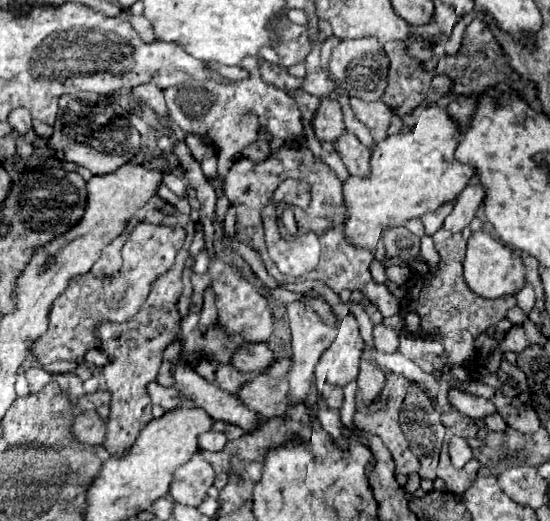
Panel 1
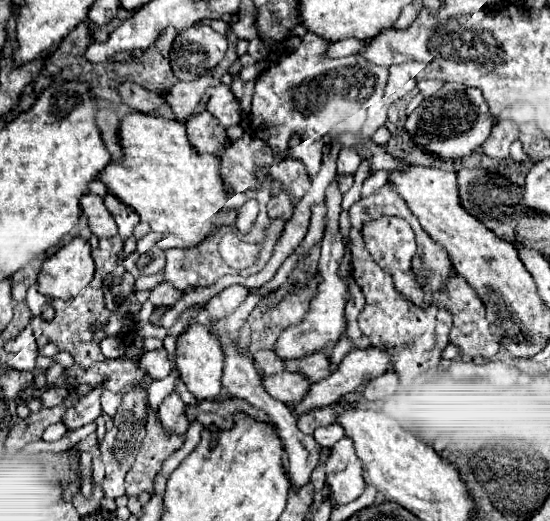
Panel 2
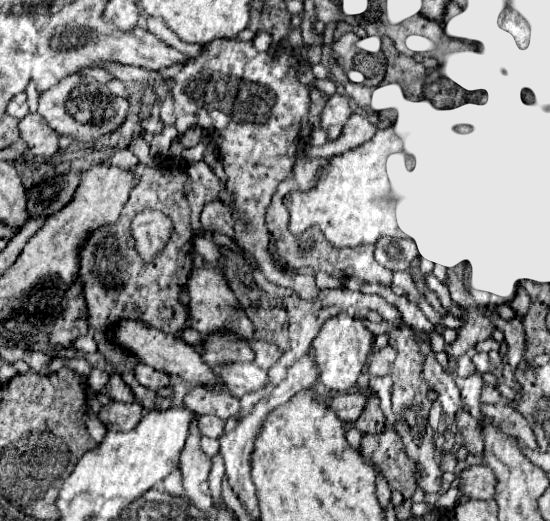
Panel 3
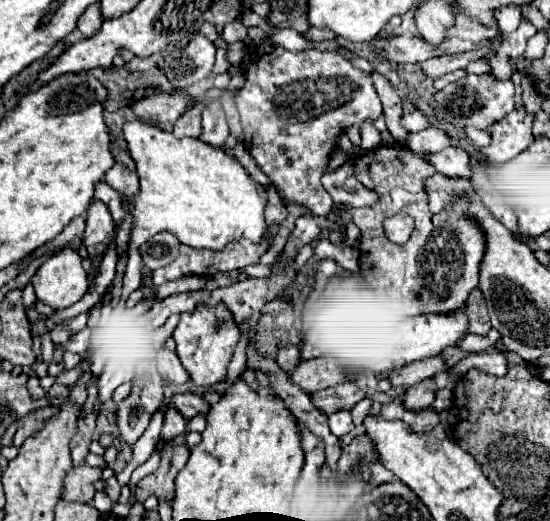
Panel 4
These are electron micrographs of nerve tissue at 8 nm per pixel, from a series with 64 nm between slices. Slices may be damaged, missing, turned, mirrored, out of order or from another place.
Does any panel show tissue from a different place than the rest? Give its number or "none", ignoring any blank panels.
none

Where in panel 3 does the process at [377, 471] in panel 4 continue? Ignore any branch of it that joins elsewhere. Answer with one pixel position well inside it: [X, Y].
[172, 484]

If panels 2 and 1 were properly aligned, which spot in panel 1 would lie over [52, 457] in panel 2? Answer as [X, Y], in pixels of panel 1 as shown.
[492, 440]

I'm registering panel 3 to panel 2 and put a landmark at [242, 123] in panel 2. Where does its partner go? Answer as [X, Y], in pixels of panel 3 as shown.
[315, 129]

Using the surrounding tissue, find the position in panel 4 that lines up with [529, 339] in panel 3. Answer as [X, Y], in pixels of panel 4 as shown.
[20, 339]

